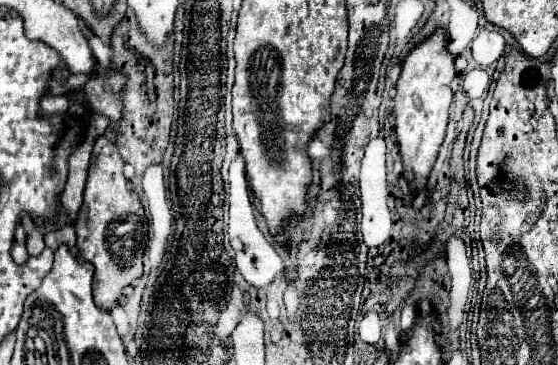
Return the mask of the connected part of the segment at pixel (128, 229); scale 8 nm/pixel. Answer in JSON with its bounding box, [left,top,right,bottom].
[74,136,148,310]

